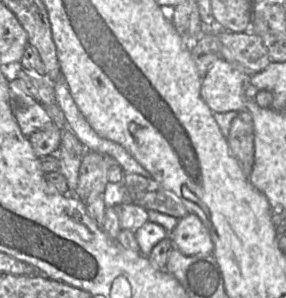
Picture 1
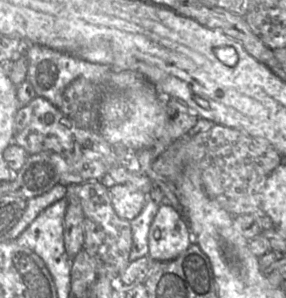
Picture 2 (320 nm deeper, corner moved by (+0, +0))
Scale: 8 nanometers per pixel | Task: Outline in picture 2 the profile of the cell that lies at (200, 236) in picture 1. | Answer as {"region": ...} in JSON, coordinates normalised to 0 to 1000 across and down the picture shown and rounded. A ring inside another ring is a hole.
{"region":[[[584,681],[556,691],[517,785],[521,856],[535,876],[594,876],[678,815],[650,738]]]}

